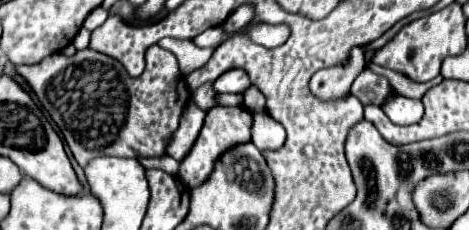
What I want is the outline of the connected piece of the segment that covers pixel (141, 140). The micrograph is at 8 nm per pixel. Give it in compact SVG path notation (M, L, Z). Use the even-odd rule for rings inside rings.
M158 45L146 49L146 69L140 77L130 77L120 61L92 49L76 51L72 57L54 53L42 63L16 67L16 73L26 79L60 127L80 167L100 155L134 159L164 155L166 143L178 129L180 115L190 101L176 57Z

